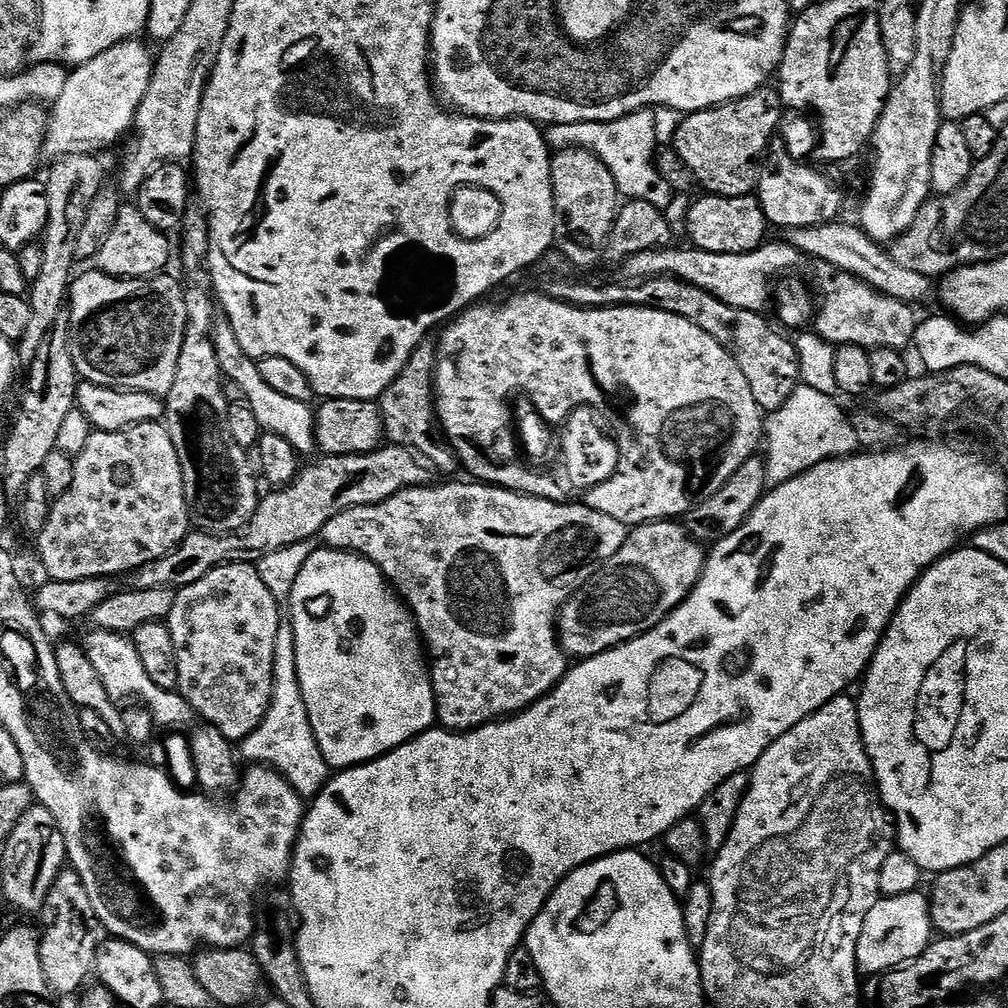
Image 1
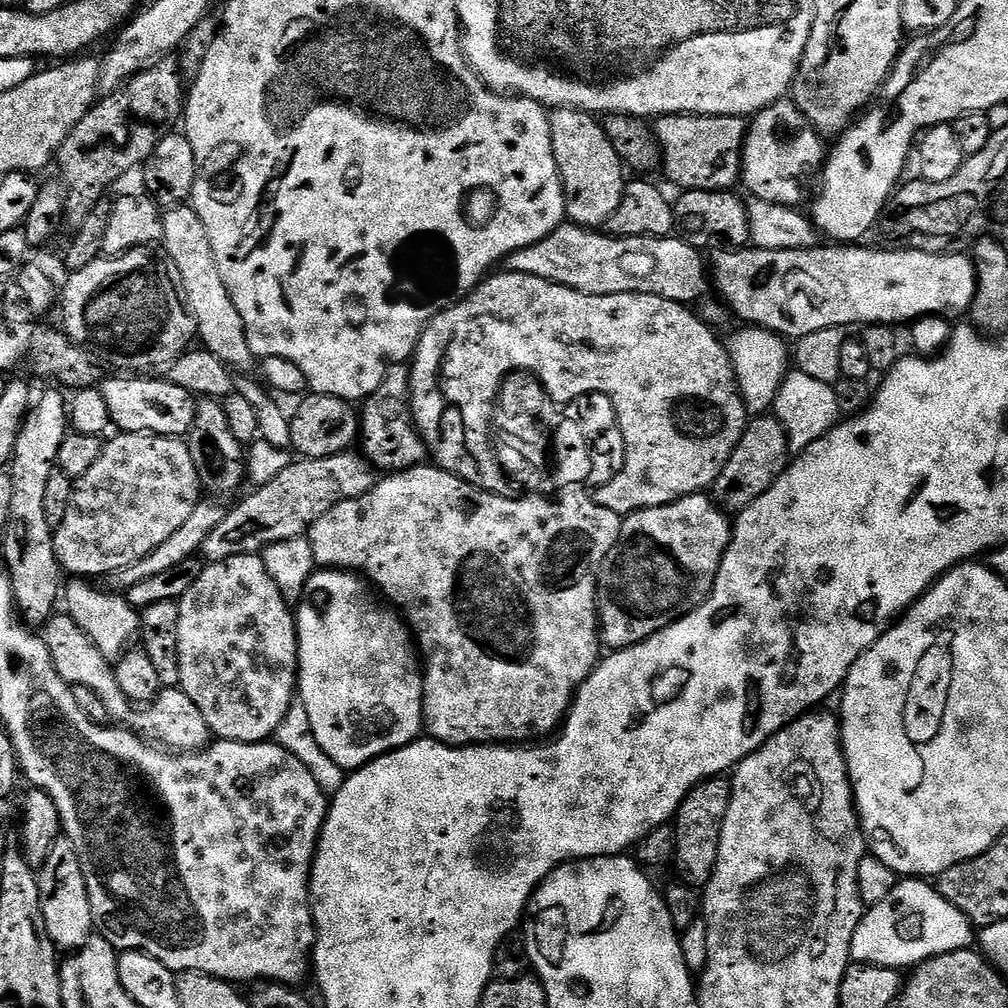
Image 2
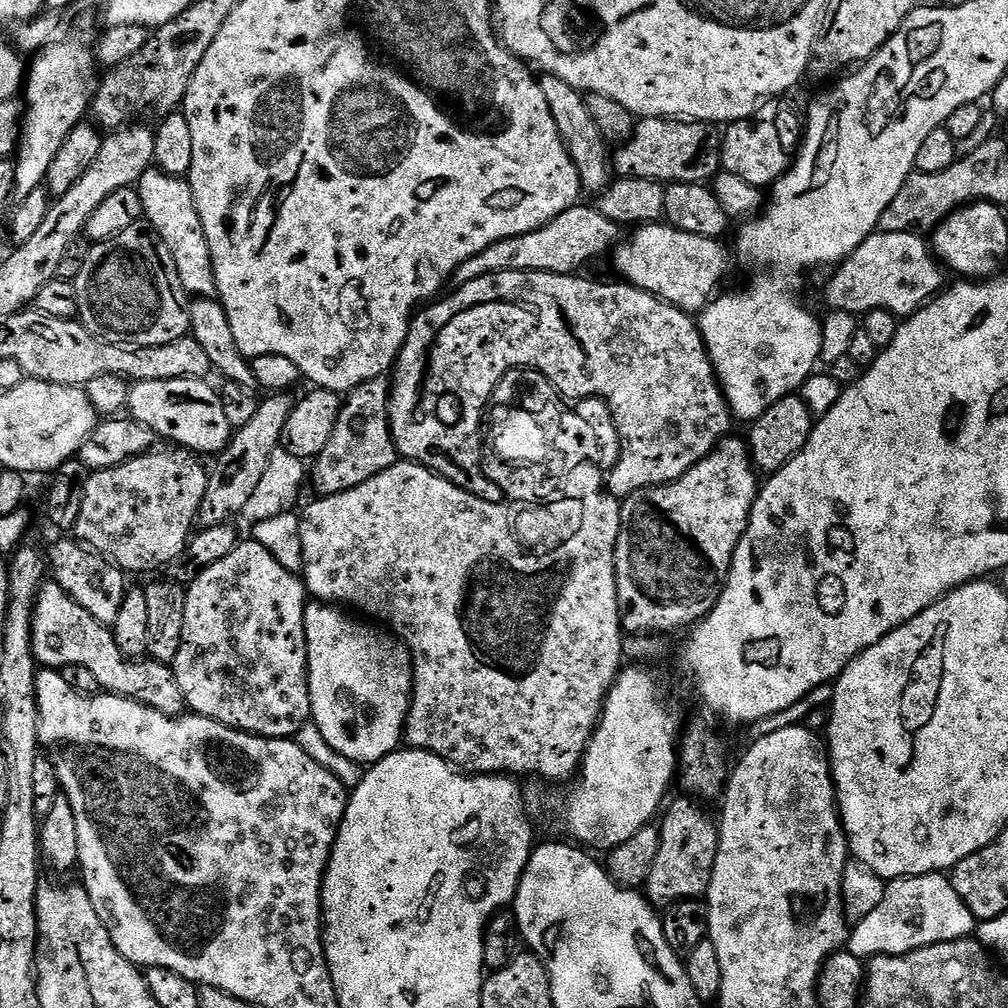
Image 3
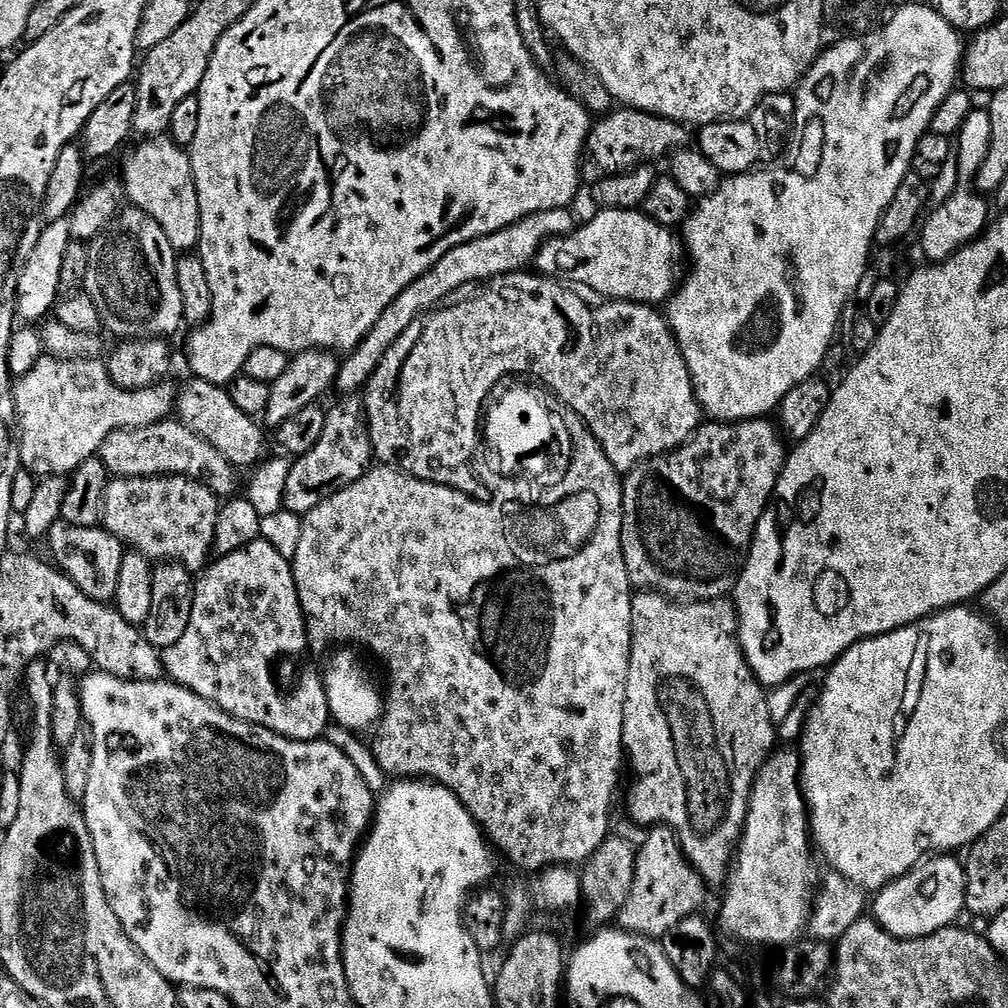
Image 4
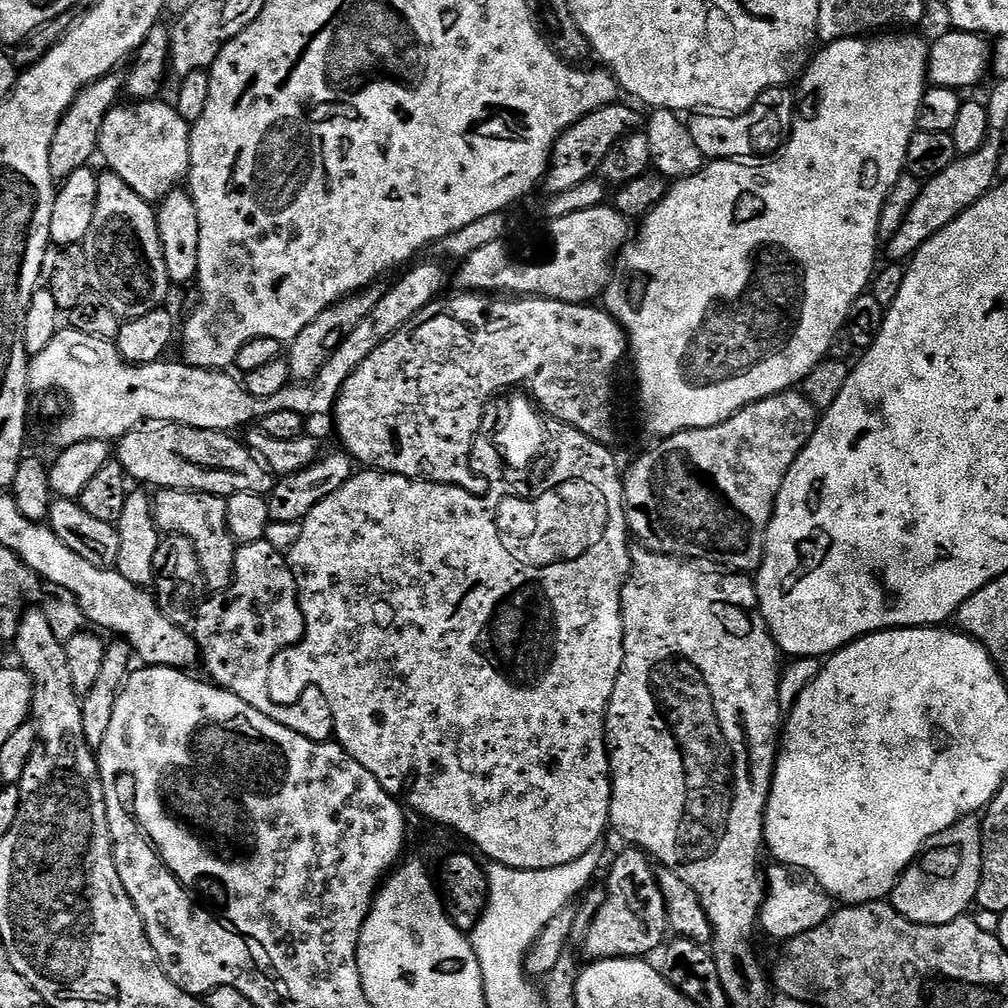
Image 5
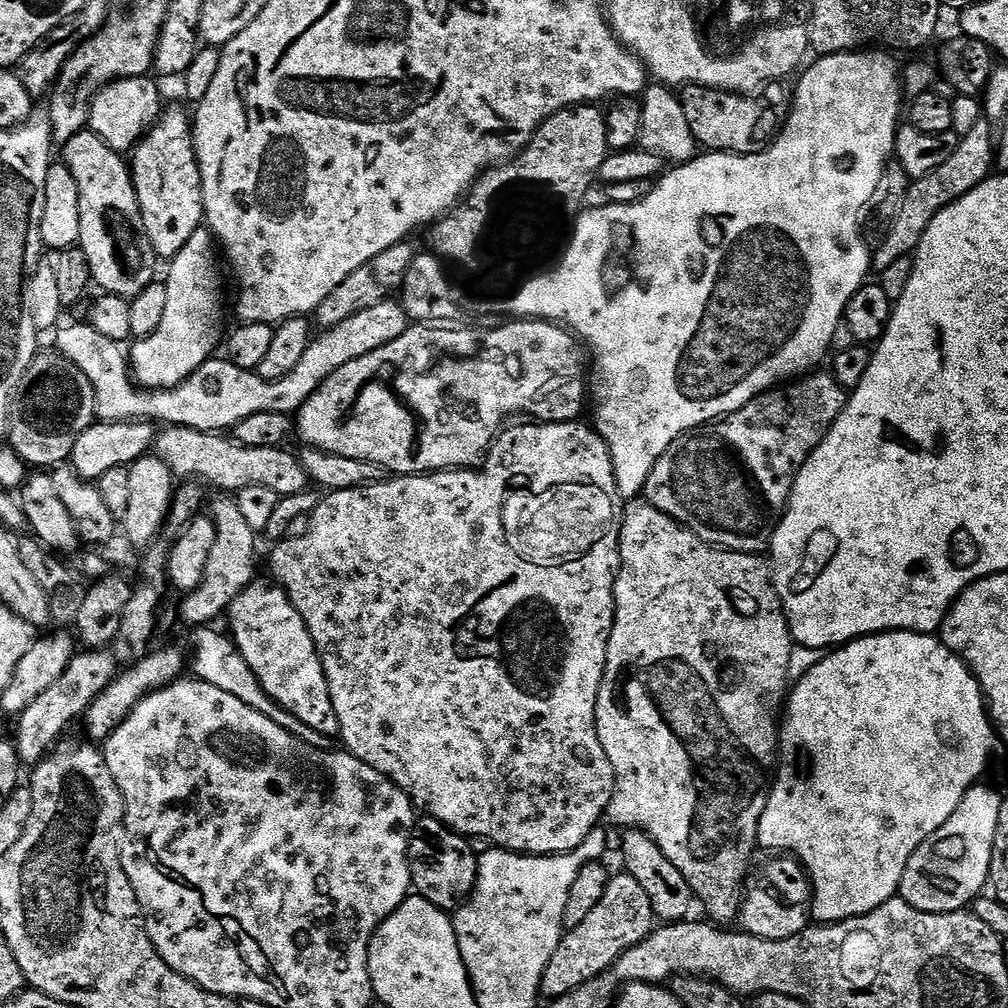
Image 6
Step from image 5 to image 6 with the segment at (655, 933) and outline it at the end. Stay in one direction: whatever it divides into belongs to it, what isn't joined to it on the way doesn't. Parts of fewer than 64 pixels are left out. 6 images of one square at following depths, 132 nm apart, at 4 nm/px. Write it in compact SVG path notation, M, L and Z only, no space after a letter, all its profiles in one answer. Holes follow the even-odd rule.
M621 871L619 875L609 879L602 902L598 902L598 906L590 910L590 915L578 922L578 926L567 929L558 942L558 950L554 950L542 974L540 990L545 997L561 996L578 990L578 986L611 968L612 963L630 946L636 946L654 931L654 913L650 898L646 898L646 890L642 890L641 884L630 873Z

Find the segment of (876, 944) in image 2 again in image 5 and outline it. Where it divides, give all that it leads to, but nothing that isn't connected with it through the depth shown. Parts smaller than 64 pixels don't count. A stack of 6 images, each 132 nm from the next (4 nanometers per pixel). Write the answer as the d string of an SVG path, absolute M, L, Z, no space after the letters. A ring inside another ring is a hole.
M972 818L960 820L954 826L942 830L942 834L930 838L926 851L917 856L912 865L900 875L900 880L892 889L890 902L906 918L910 918L910 922L949 924L959 916L965 915L969 911L968 907L973 907L982 878L982 838L980 837L982 828L977 821L976 824L974 821Z

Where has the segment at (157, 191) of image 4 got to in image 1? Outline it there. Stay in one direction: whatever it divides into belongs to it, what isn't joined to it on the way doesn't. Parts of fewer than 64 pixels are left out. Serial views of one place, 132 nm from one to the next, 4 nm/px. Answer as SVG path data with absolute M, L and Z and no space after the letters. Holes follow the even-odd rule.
M217 319L216 325L212 328L212 342L214 354L218 354L218 366L224 372L225 381L233 380L238 382L246 393L246 403L250 410L254 410L254 418L258 418L258 426L265 432L278 434L278 438L286 438L290 446L301 454L307 452L315 453L316 447L316 417L313 409L308 404L294 402L294 398L286 398L279 392L273 390L269 384L262 379L262 370L258 361L238 342L238 334L228 325L227 319Z

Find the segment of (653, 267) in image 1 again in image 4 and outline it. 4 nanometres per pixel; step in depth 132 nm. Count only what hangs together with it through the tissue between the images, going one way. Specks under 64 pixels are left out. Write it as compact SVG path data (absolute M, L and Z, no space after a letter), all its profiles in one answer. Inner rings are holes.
M571 207L555 208L523 216L518 222L502 230L474 238L470 242L462 242L462 246L454 246L450 254L442 254L433 268L426 270L422 278L410 282L410 286L406 286L406 290L402 290L402 294L398 294L398 298L394 298L390 306L386 306L382 318L374 322L366 338L362 338L360 345L343 357L335 391L340 396L363 393L368 386L368 379L374 374L374 370L378 370L378 362L382 362L382 358L386 358L386 350L390 350L390 346L394 346L394 342L398 342L398 338L406 334L410 322L442 303L447 296L454 294L454 290L462 290L462 286L475 280L489 280L495 276L525 271L535 261L538 250L547 240L553 240L555 236L568 236L578 226L578 219L572 211Z

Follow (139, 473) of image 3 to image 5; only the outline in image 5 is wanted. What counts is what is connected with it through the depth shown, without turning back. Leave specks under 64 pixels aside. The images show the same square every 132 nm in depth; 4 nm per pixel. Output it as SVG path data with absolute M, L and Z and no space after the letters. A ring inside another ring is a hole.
M165 488L154 496L158 505L158 524L165 533L184 536L198 554L202 579L209 593L220 592L232 584L236 569L236 540L226 526L226 499L205 492L187 492L181 488Z

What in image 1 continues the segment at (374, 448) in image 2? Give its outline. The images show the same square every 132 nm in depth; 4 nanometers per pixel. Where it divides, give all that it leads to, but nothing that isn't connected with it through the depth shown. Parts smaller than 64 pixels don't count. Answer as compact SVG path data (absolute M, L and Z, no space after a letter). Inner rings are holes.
M435 339L423 340L414 350L414 354L410 354L406 366L402 366L398 378L394 378L394 382L390 382L390 386L386 386L378 403L384 427L384 440L388 444L396 444L399 448L409 448L410 451L427 461L439 475L441 472L444 475L441 477L448 478L451 477L448 475L452 471L457 471L458 457L438 435L434 395L437 347Z

